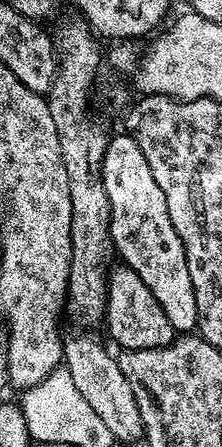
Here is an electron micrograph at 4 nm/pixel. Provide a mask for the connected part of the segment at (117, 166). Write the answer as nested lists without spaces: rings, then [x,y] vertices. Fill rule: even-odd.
[[[127,132],[113,136],[108,142],[102,159],[102,179],[106,195],[110,199],[110,235],[118,257],[150,287],[150,295],[158,299],[158,307],[166,311],[170,327],[180,335],[188,335],[196,329],[198,303],[194,303],[194,283],[190,283],[190,267],[186,263],[186,251],[174,223],[170,223],[170,211],[142,147],[134,143]]]

